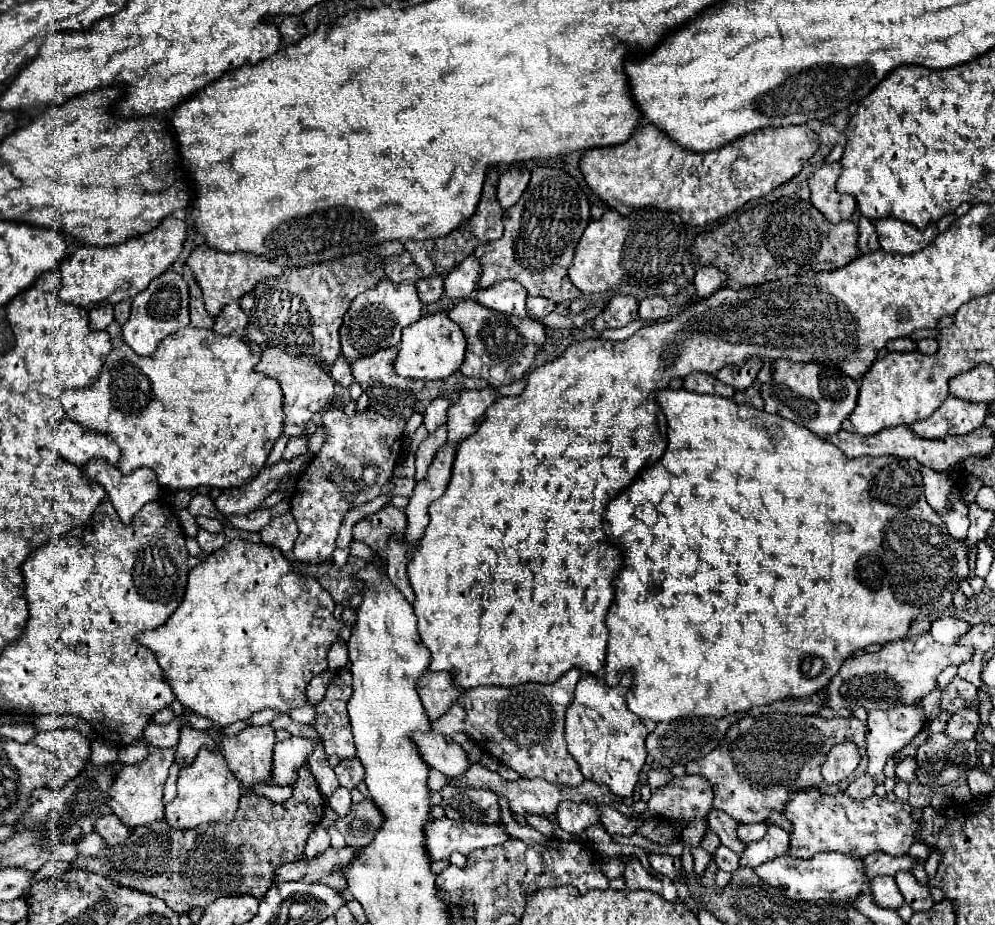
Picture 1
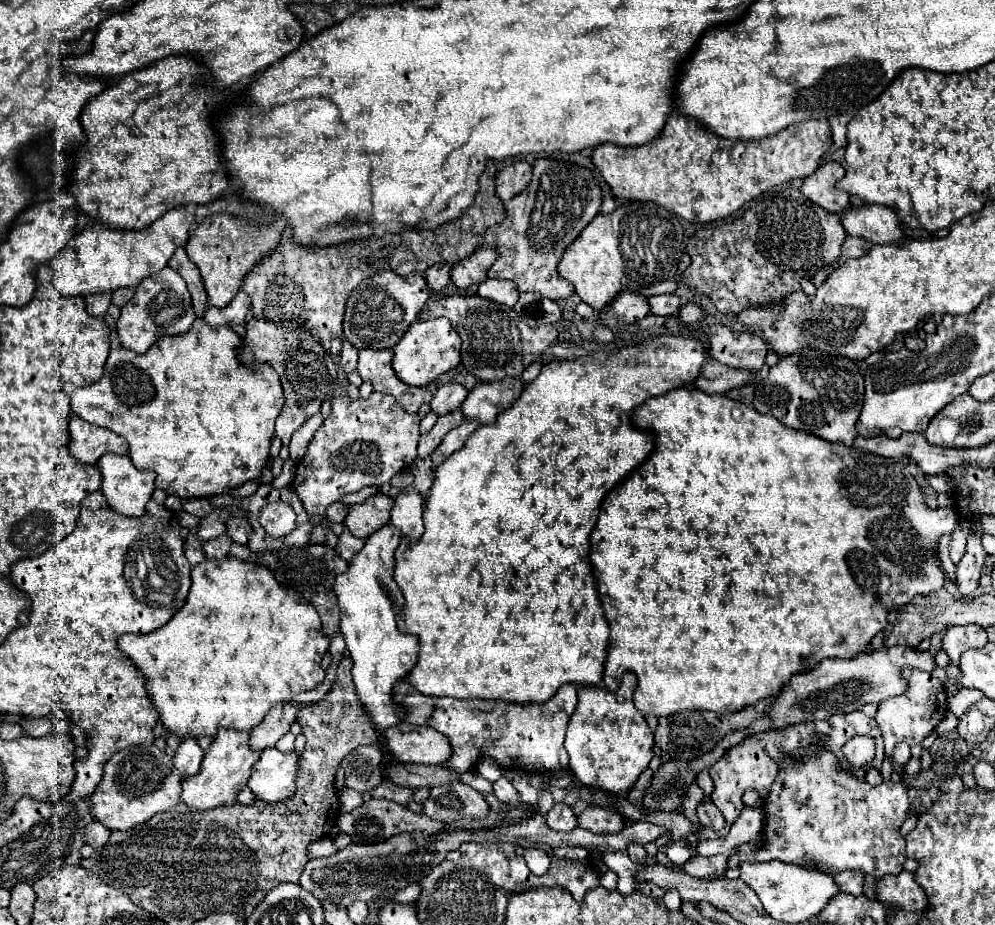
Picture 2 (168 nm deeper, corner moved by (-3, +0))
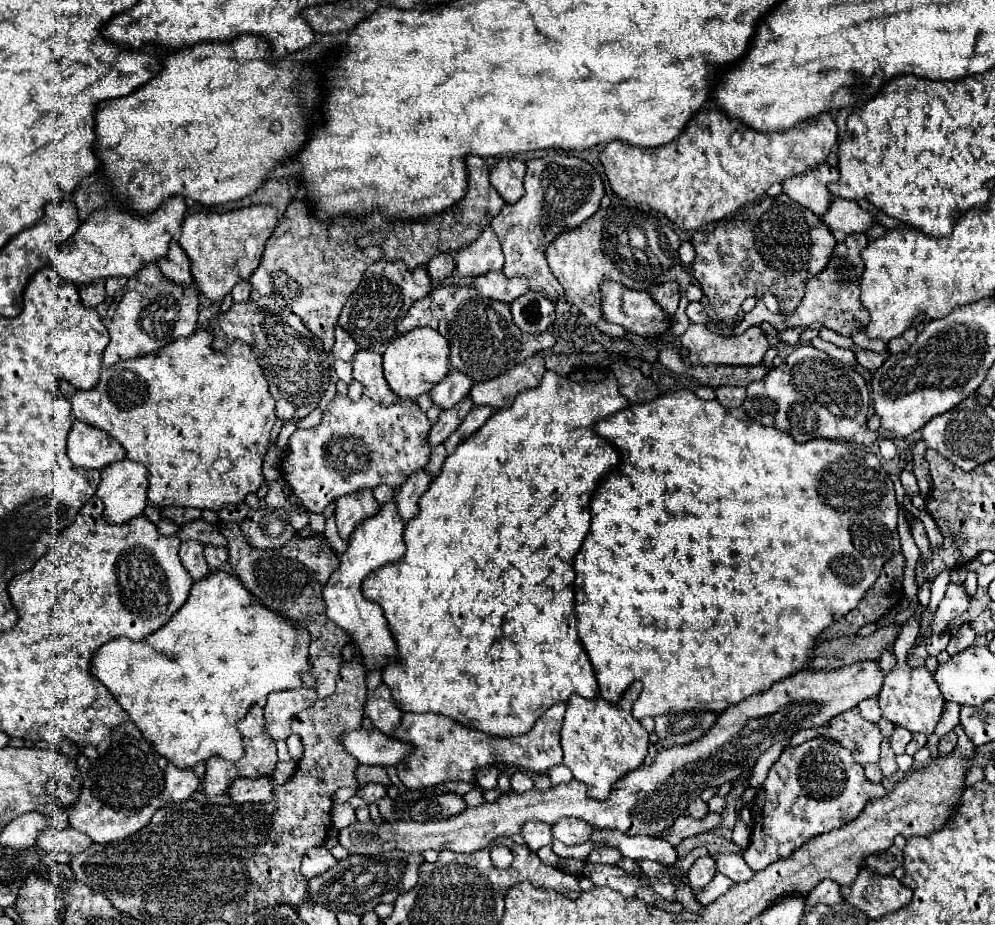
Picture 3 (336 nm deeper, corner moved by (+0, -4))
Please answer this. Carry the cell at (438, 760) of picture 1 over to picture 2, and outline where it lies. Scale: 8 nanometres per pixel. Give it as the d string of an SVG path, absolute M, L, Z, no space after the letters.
M399 723L385 731L389 753L401 763L421 763L421 765L441 765L451 759L449 739L431 729L413 723Z

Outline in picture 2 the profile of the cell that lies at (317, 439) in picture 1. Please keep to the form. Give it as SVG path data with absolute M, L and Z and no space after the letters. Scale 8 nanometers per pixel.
M317 413L305 421L305 423L294 432L289 444L290 457L293 460L299 461L306 455L308 445L315 431L319 429L323 421L324 417L320 413Z

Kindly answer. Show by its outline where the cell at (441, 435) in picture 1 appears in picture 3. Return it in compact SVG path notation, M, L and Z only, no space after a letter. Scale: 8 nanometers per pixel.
M466 397L466 399L462 399L458 405L454 405L452 409L442 411L440 417L438 417L438 421L436 421L436 425L432 427L432 431L430 431L430 435L428 435L428 443L430 443L432 447L444 443L444 441L458 429L458 425L464 421L464 417L470 413L472 407L474 407L472 399Z

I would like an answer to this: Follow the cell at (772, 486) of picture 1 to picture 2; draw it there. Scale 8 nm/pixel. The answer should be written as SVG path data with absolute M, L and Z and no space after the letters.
M679 387L649 397L635 407L633 423L641 429L651 429L657 445L649 459L603 499L599 521L591 535L591 565L599 599L611 625L603 673L605 687L617 691L625 671L633 671L639 679L633 703L643 715L665 717L689 709L729 715L747 705L755 705L761 699L777 695L793 675L815 669L827 657L851 659L863 653L871 639L885 629L891 611L905 607L915 595L939 591L945 585L941 563L935 561L939 559L939 539L959 525L959 517L953 507L927 507L915 477L905 473L905 467L899 461L877 455L855 455L857 451L843 443L827 443L817 435L791 431L791 427L783 427L775 417L763 415L741 401L729 399L727 395L707 395L699 389Z

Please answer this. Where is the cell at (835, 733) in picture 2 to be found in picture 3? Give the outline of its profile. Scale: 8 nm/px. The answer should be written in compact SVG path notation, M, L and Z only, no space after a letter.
M860 709L840 713L836 715L836 719L832 719L832 723L826 723L824 727L800 729L792 737L790 745L800 745L816 737L830 737L842 743L844 747L850 749L855 761L862 766L880 759L880 743L884 739L876 723L862 719Z

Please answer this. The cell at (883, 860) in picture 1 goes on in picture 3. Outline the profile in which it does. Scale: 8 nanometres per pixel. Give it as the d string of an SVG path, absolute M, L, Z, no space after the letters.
M824 879L820 881L808 895L806 895L806 905L808 907L814 907L818 903L824 903L824 905L836 905L836 903L842 903L842 893L840 893L840 885L838 883L832 883L830 879Z

